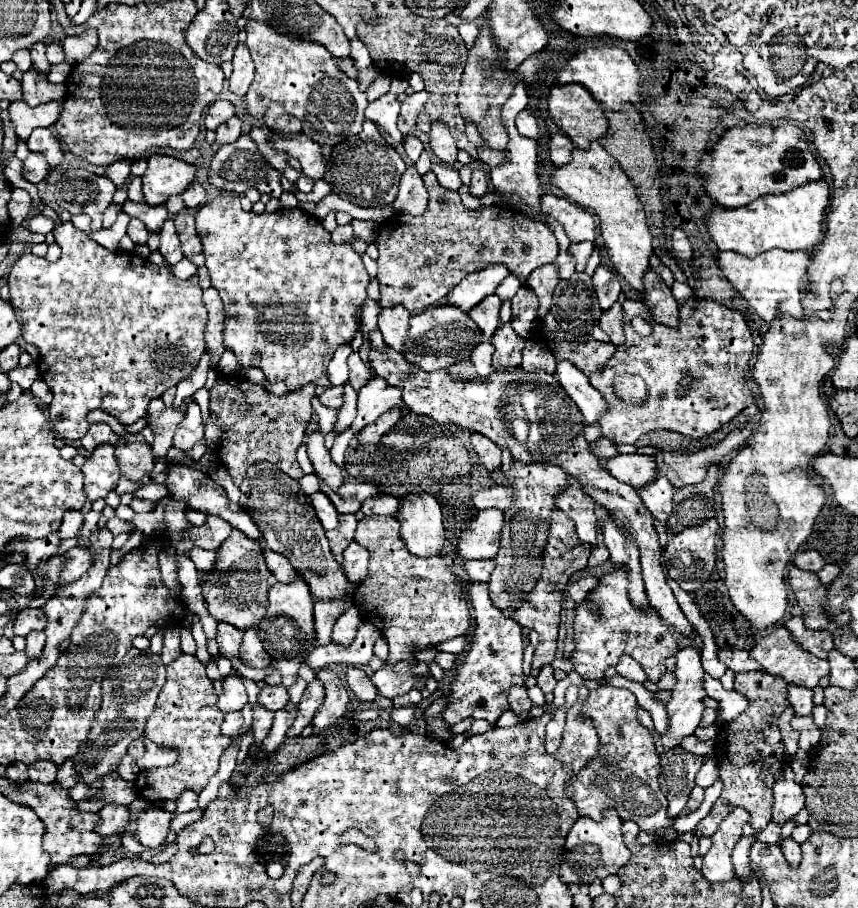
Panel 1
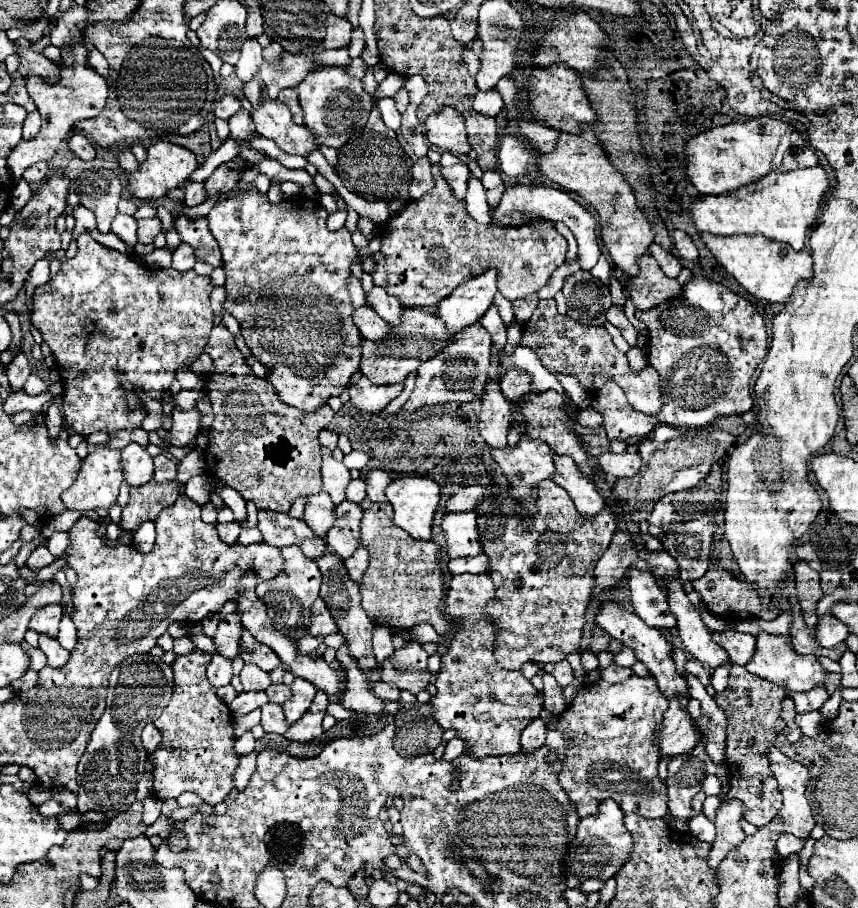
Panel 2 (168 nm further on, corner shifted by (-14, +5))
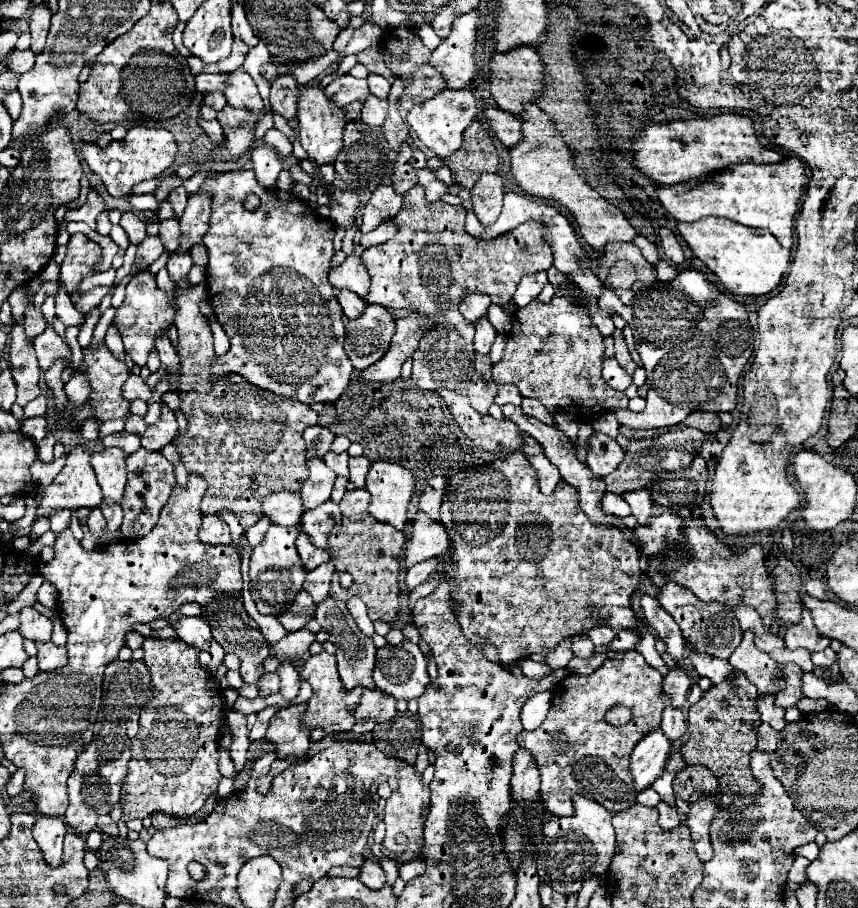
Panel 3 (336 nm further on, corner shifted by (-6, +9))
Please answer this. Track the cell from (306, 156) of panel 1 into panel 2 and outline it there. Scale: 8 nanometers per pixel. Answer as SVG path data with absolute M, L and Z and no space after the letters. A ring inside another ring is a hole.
M263 97L261 105L251 109L251 119L259 135L273 139L283 151L291 155L305 157L317 149L313 133L307 127L293 123L289 109L279 99Z

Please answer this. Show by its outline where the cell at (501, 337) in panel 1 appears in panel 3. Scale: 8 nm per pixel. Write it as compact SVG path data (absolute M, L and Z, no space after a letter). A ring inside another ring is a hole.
M507 383L507 385L499 385L499 391L497 391L497 397L495 397L495 403L497 405L515 405L515 407L521 407L521 401L523 401L523 397L521 397L521 393L519 393L519 389L515 387L515 385L511 385L511 383Z

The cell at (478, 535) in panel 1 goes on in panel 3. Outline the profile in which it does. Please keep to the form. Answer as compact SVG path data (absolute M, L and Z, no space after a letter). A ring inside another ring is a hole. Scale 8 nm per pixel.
M425 513L413 517L413 533L405 547L405 567L413 567L419 561L441 557L451 551L451 537L441 521L429 519Z

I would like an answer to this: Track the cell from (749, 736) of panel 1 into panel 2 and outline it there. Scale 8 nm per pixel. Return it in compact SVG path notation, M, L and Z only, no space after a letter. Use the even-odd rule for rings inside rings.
M733 665L729 671L729 685L725 691L715 693L713 697L727 717L725 761L731 775L731 789L727 799L739 799L745 805L743 817L755 827L767 825L781 809L781 793L775 777L771 775L767 755L777 733L785 729L785 723L779 715L785 695L787 693L783 687L747 673L741 665Z

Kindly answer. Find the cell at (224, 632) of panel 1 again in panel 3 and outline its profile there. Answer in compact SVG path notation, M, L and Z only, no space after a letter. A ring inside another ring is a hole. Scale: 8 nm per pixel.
M183 617L173 627L177 629L177 635L185 643L189 643L201 651L209 649L213 635L211 635L211 625L209 625L207 617Z

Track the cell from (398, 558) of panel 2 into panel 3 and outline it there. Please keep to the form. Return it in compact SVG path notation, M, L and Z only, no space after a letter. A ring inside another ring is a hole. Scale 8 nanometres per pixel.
M363 489L347 491L341 499L341 513L343 523L331 531L331 549L329 553L335 555L337 573L347 571L353 577L353 585L343 589L339 583L339 575L335 573L331 595L339 597L341 601L349 601L351 597L359 597L367 609L371 621L395 621L399 617L399 561L403 551L403 533L373 519L367 511L371 503L371 495ZM351 519L351 521L349 521Z

